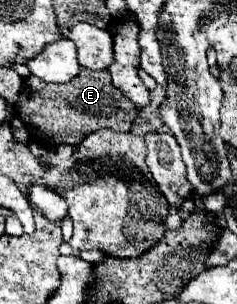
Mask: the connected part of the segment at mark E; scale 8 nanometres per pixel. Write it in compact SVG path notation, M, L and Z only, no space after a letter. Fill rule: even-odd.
M81 67L79 77L61 85L61 95L55 99L45 97L41 91L27 93L23 91L17 109L23 113L27 111L25 119L21 119L31 135L31 141L53 149L53 145L69 143L77 145L83 141L85 135L99 131L99 129L113 129L113 131L129 131L139 109L111 83L111 75L107 71L89 71Z

